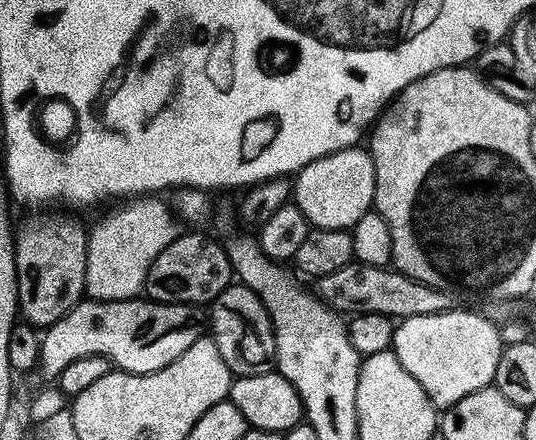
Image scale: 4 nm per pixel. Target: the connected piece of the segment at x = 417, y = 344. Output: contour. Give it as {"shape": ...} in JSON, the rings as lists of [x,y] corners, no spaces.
{"shape":[[[454,307],[443,313],[404,318],[393,330],[391,348],[399,359],[399,363],[403,363],[403,367],[407,367],[411,375],[415,375],[419,387],[423,387],[433,406],[444,411],[450,409],[455,403],[459,403],[459,399],[493,385],[495,367],[499,367],[499,355],[503,342],[498,322],[488,321],[481,313],[472,313],[469,309]]]}

